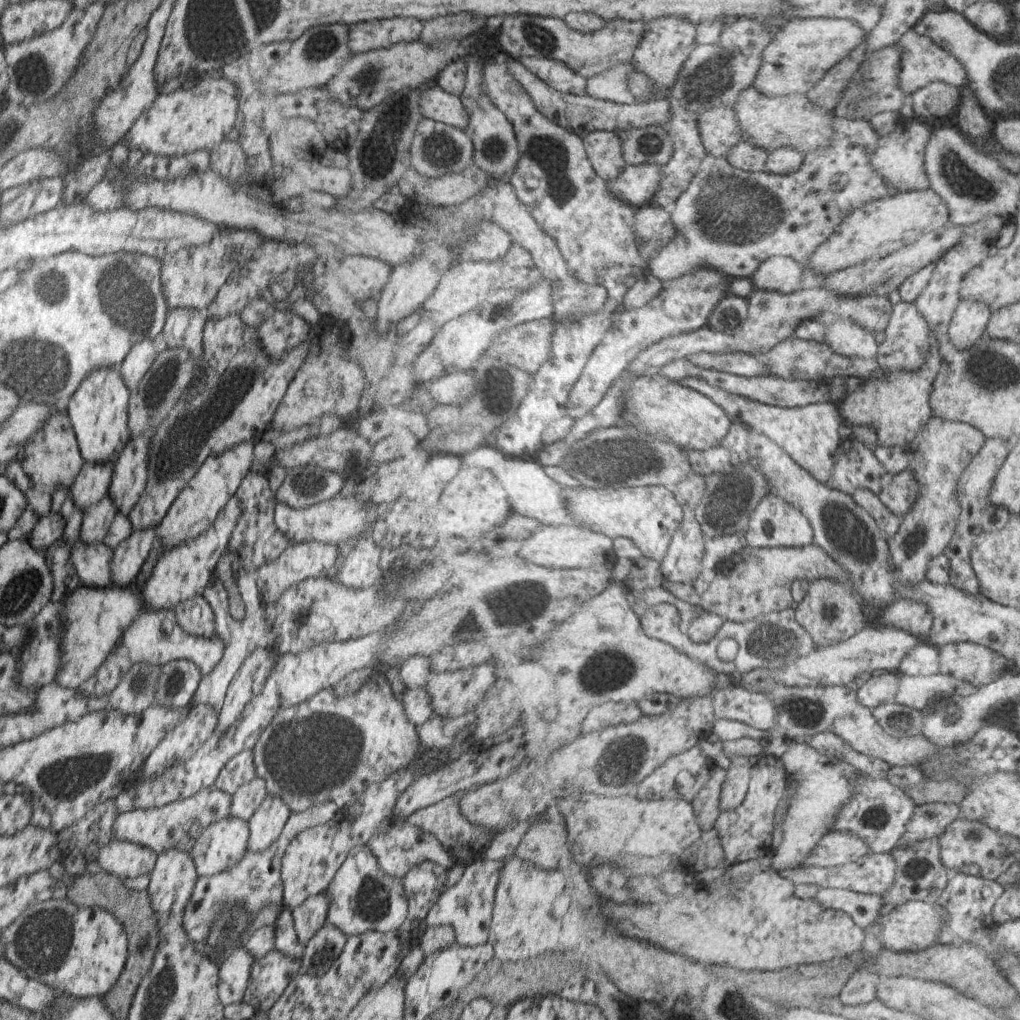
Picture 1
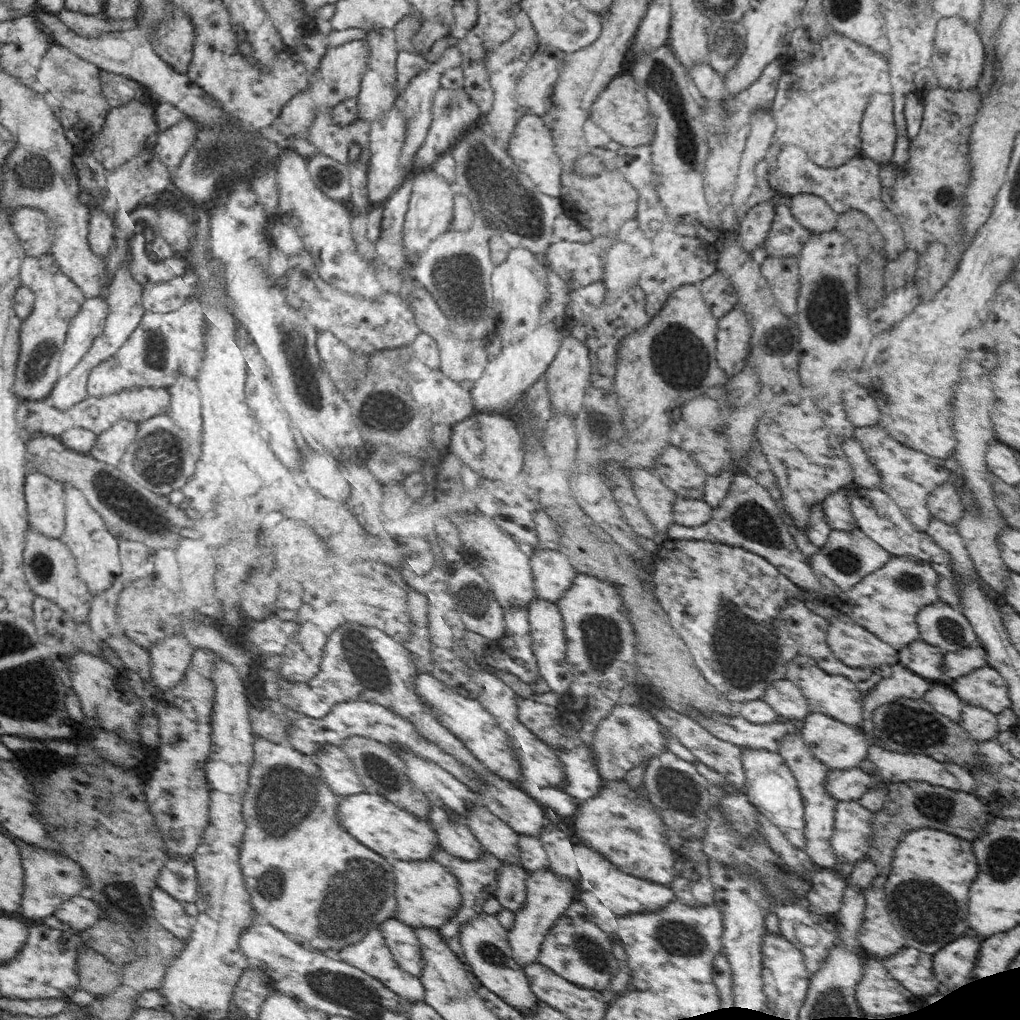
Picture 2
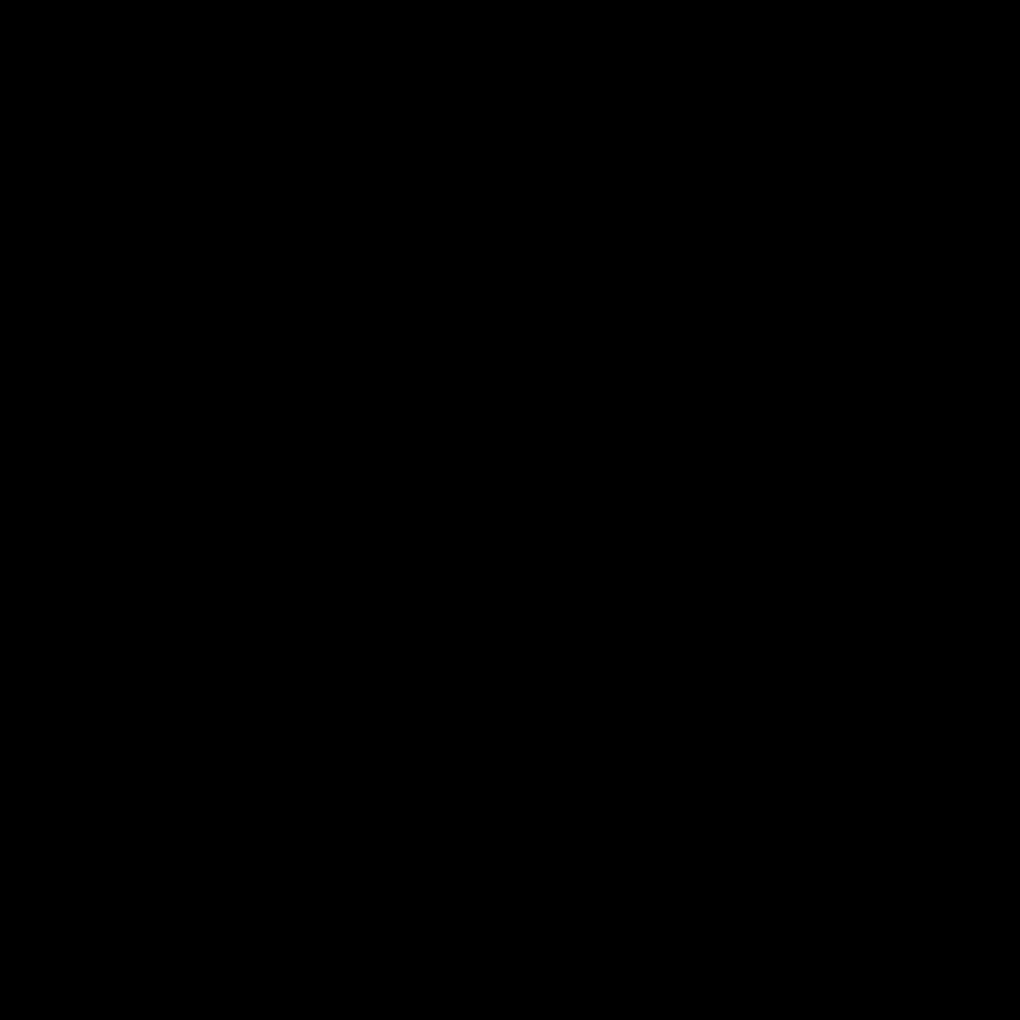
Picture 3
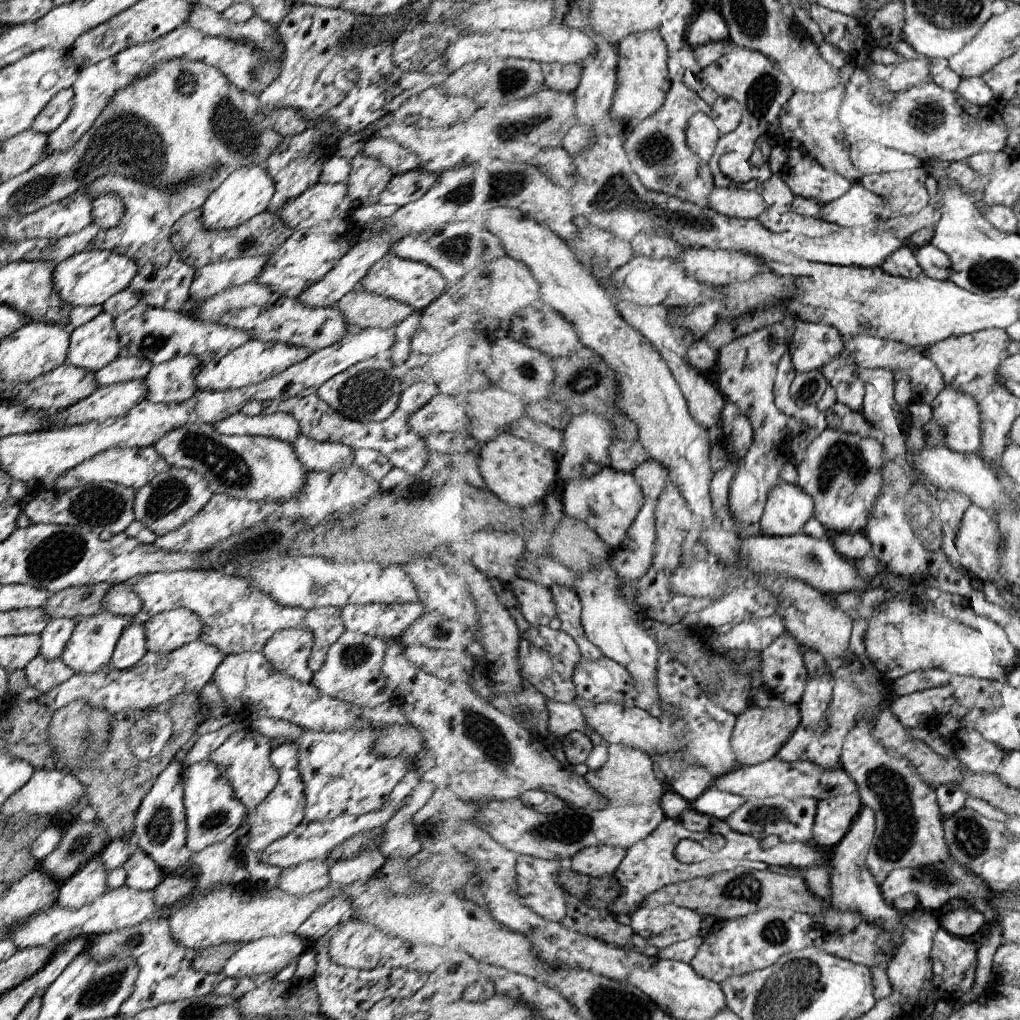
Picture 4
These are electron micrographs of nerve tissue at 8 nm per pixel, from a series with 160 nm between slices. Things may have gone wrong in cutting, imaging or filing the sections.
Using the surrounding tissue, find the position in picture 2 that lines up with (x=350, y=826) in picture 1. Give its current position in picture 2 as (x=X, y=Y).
(x=819, y=595)

